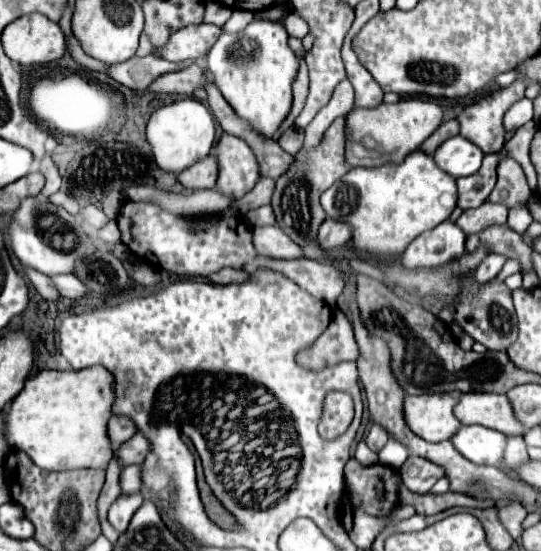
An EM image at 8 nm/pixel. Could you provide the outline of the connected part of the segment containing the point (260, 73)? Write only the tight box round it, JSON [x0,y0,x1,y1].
[208,19,298,137]

